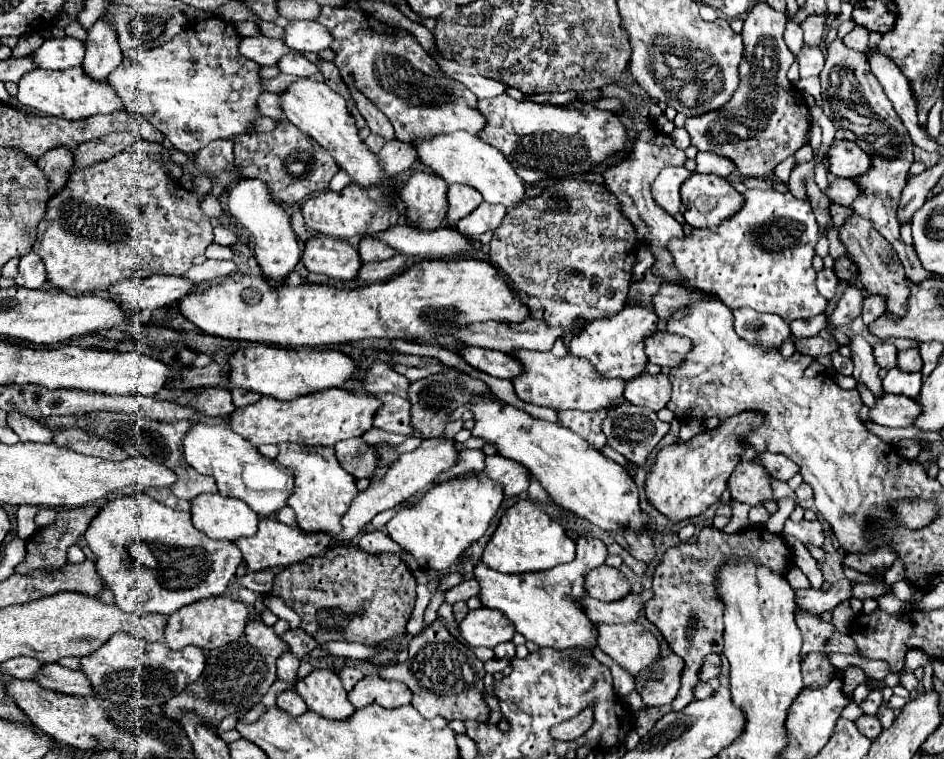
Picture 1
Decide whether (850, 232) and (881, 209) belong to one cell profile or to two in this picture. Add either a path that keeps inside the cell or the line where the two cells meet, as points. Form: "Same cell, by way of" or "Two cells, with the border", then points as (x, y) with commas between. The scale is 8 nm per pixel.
Two cells, with the border (854, 213), (858, 213), (861, 217), (871, 221), (873, 227), (893, 246), (905, 268), (909, 283)

